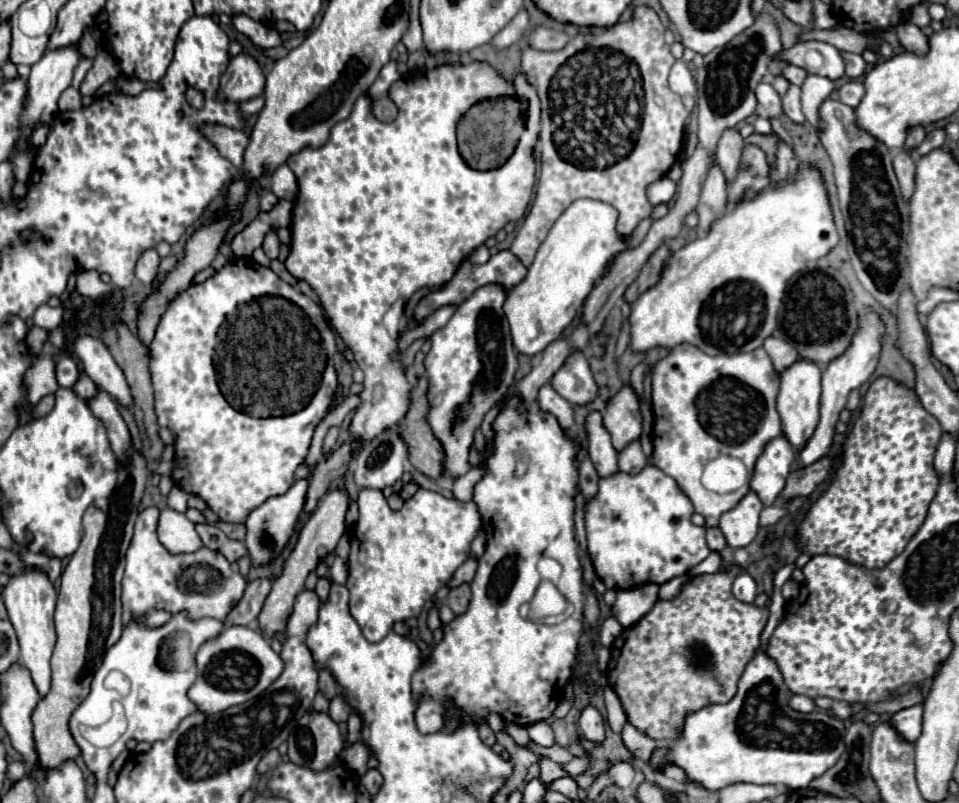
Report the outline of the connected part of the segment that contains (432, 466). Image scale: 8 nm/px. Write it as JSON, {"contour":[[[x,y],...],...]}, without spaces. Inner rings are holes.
{"contour":[[[419,377],[411,391],[411,405],[401,423],[393,427],[407,445],[411,465],[427,477],[439,477],[443,469],[443,449],[433,437],[425,413],[427,413],[427,377]]]}

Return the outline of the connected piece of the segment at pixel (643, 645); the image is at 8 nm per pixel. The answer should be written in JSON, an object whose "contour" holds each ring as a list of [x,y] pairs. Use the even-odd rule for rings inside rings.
{"contour":[[[729,565],[711,575],[691,577],[675,599],[659,599],[655,607],[635,625],[623,631],[621,645],[613,647],[611,663],[607,665],[607,679],[619,695],[627,719],[649,737],[657,741],[677,739],[685,715],[707,707],[709,703],[727,703],[737,693],[737,681],[759,647],[759,637],[767,625],[769,611],[755,605],[741,603],[733,597],[731,585],[737,575],[745,573],[739,565]]]}

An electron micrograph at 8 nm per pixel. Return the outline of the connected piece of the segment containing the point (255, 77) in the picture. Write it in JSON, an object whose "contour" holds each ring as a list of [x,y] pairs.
{"contour":[[[239,53],[229,61],[227,69],[221,75],[217,99],[243,103],[247,99],[259,97],[263,89],[265,89],[265,75],[259,63],[253,57]]]}

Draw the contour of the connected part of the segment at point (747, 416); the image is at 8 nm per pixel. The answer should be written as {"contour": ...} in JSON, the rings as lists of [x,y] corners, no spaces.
{"contour":[[[681,343],[669,351],[667,357],[663,357],[653,367],[653,455],[651,463],[657,465],[661,471],[671,475],[681,491],[693,501],[695,511],[705,517],[705,527],[715,527],[719,523],[719,517],[733,509],[749,491],[749,487],[741,487],[737,491],[719,495],[713,491],[707,491],[701,485],[703,467],[713,461],[719,455],[729,455],[741,459],[747,467],[755,467],[757,457],[763,451],[763,445],[777,435],[781,435],[781,419],[775,409],[775,399],[779,391],[779,373],[775,371],[767,351],[763,347],[757,347],[749,353],[735,353],[735,355],[717,355],[711,357],[703,353],[699,347],[691,343]]]}

